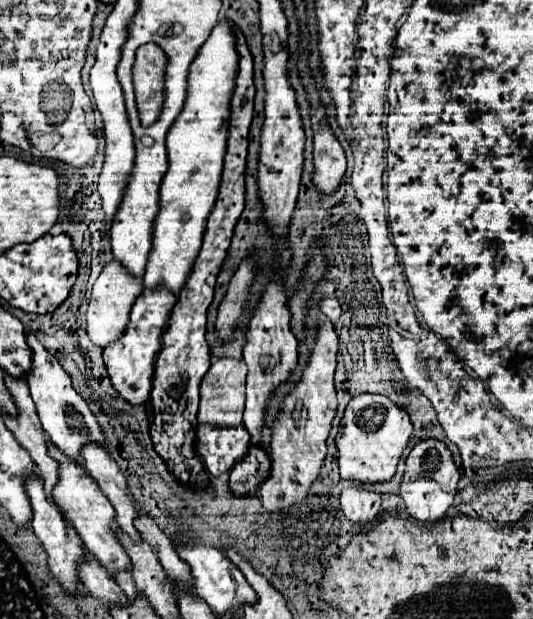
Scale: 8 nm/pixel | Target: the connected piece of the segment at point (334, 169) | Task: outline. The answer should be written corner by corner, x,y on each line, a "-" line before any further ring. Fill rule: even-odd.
301,72
307,98
311,106
311,128
313,128
313,186
319,194
333,194
345,174
345,152
337,142
335,134
325,122
325,106
317,98
317,90
311,82
309,72

